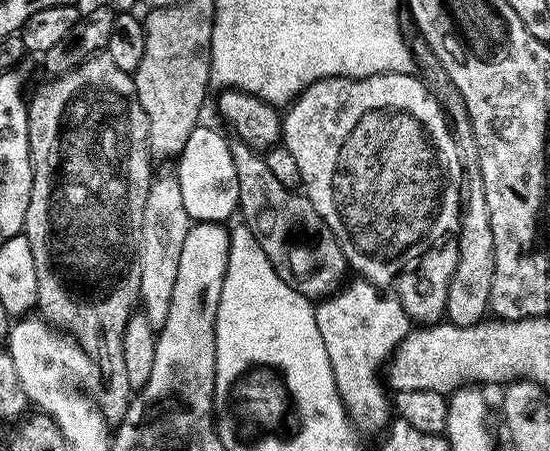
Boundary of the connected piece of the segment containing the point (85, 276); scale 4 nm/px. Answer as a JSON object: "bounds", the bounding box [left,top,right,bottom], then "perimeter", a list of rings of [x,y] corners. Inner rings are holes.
{"bounds":[22,55,153,427],"perimeter":[[[96,55],[82,61],[77,68],[71,69],[67,73],[58,74],[54,79],[51,79],[51,82],[49,82],[35,98],[32,96],[27,107],[27,118],[29,119],[29,155],[31,156],[31,166],[33,167],[33,187],[29,191],[29,207],[25,211],[25,223],[23,224],[22,236],[29,239],[29,247],[33,250],[33,264],[37,266],[37,295],[39,296],[37,309],[41,314],[42,320],[46,321],[48,325],[54,325],[56,329],[66,333],[68,337],[74,339],[76,343],[83,348],[85,355],[92,363],[94,372],[96,374],[99,372],[99,386],[96,387],[95,393],[93,392],[93,400],[95,406],[99,408],[101,415],[107,421],[108,426],[114,427],[118,425],[121,419],[125,419],[125,411],[129,407],[133,396],[133,390],[129,387],[129,374],[125,371],[125,354],[123,354],[123,348],[121,348],[121,339],[125,339],[125,323],[129,323],[132,313],[136,312],[137,306],[140,304],[141,223],[145,219],[145,199],[149,195],[151,182],[153,180],[153,172],[151,173],[153,158],[151,156],[151,148],[149,147],[149,123],[145,115],[145,107],[141,107],[141,99],[137,99],[137,87],[135,86],[134,76],[125,71],[121,71],[121,67],[117,67],[117,63],[113,63],[113,59],[109,59],[105,55]]]}

